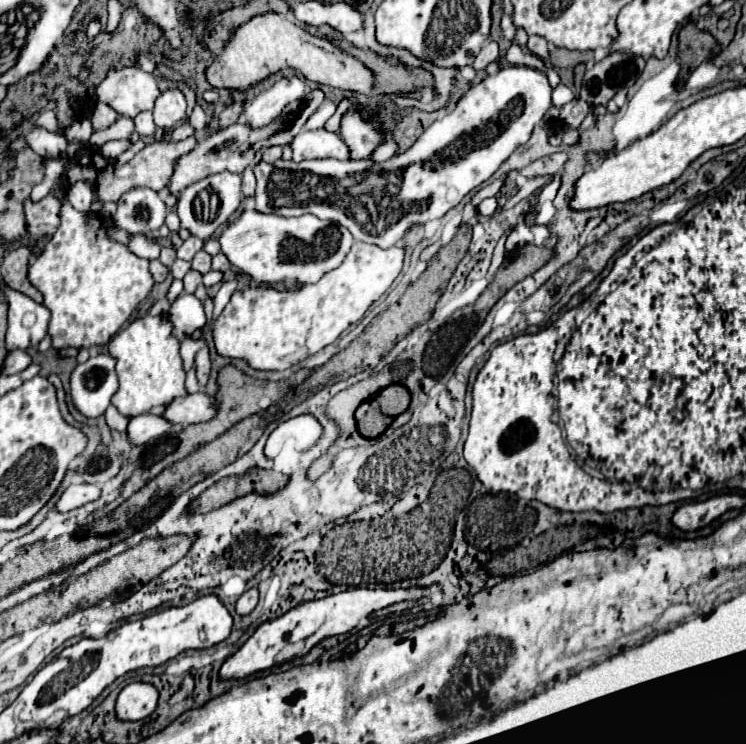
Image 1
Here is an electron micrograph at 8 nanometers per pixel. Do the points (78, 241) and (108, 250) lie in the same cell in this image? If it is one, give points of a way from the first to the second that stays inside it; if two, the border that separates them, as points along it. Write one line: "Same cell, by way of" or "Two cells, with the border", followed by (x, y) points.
Same cell, by way of (102, 257)

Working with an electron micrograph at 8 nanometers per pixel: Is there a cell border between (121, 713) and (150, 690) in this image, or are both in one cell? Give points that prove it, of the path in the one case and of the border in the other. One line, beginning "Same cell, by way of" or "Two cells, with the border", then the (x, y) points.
Same cell, by way of (122, 709)

